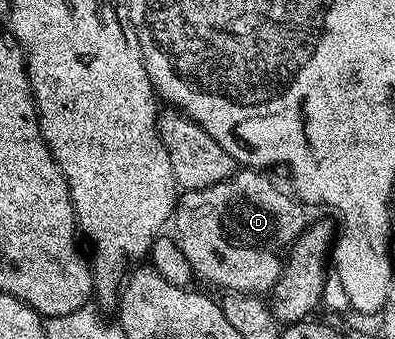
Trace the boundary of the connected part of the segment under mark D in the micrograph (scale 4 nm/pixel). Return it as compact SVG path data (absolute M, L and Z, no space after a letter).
M239 168L233 177L221 180L209 188L184 190L178 195L178 209L191 210L191 230L177 234L177 241L185 252L185 260L189 260L192 275L198 281L200 278L205 285L216 286L222 292L232 294L263 296L266 290L267 293L274 291L277 280L283 276L285 251L305 225L304 207L298 197L292 196L286 189L283 191L263 174L266 173L255 168Z

